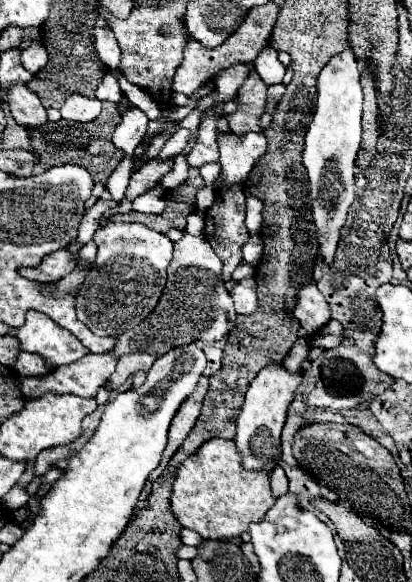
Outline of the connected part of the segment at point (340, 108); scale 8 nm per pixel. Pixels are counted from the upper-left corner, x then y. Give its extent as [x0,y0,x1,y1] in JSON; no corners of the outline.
[303,50,363,264]

